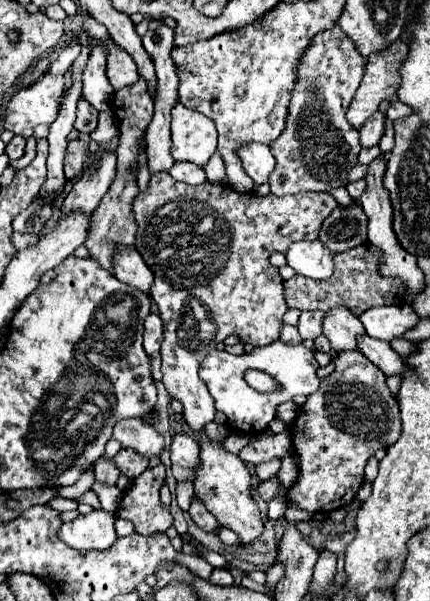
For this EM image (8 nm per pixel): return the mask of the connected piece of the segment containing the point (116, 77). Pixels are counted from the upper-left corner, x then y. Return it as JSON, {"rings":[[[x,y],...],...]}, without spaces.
{"rings":[[[95,39],[95,45],[101,45],[105,49],[107,57],[107,79],[113,85],[113,89],[123,89],[139,79],[137,65],[129,57],[127,51],[123,51],[119,45],[107,45],[101,39]]]}

